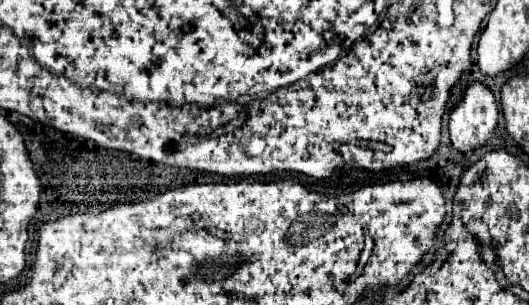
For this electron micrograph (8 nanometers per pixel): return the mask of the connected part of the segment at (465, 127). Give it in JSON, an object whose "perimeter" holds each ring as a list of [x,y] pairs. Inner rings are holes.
{"perimeter":[[[482,83],[470,85],[450,113],[450,139],[454,149],[468,153],[484,147],[494,135],[496,125],[498,107],[492,91]]]}

